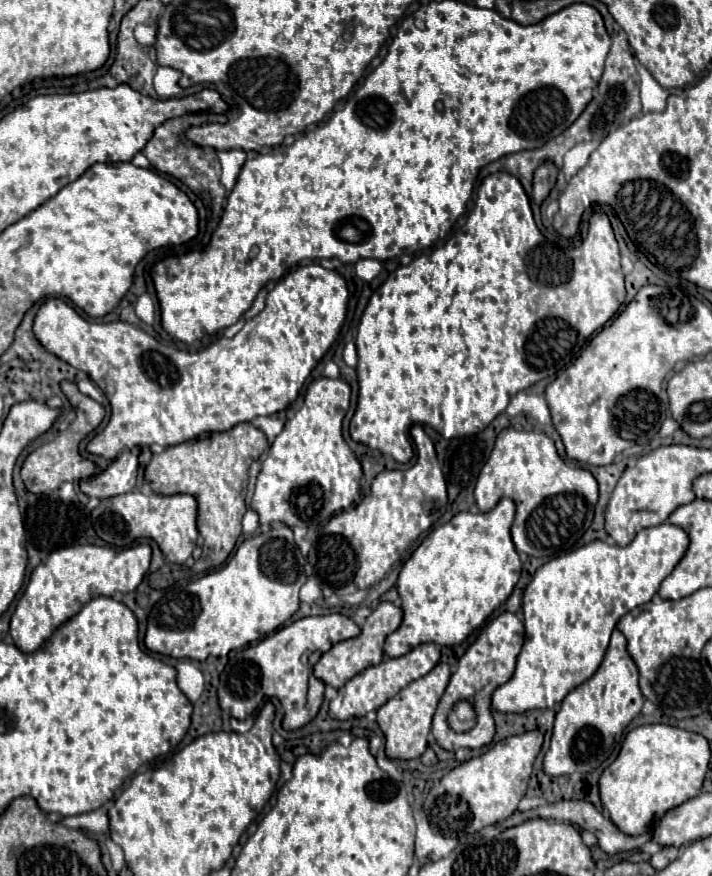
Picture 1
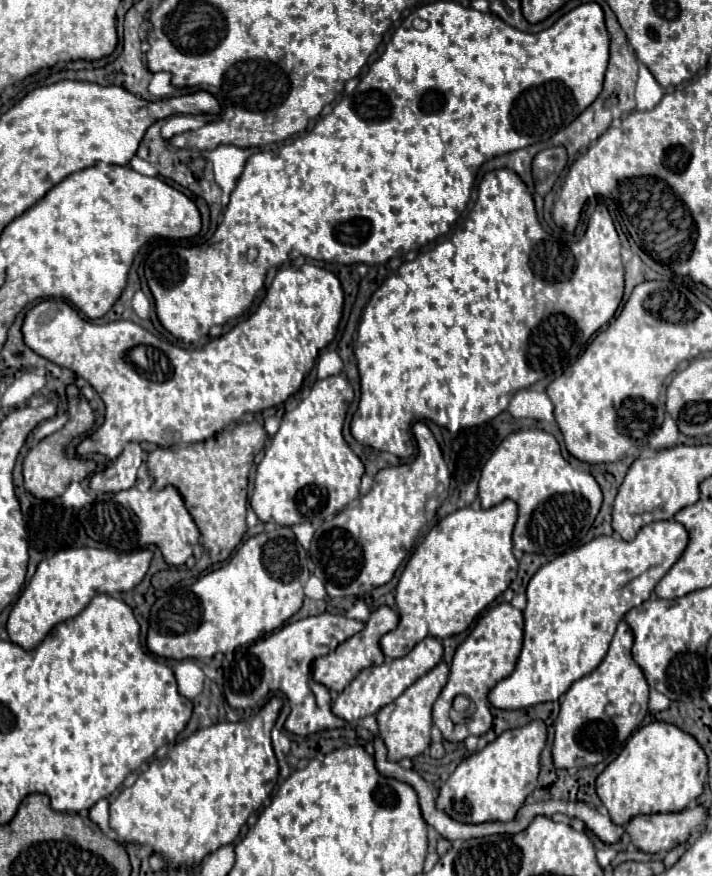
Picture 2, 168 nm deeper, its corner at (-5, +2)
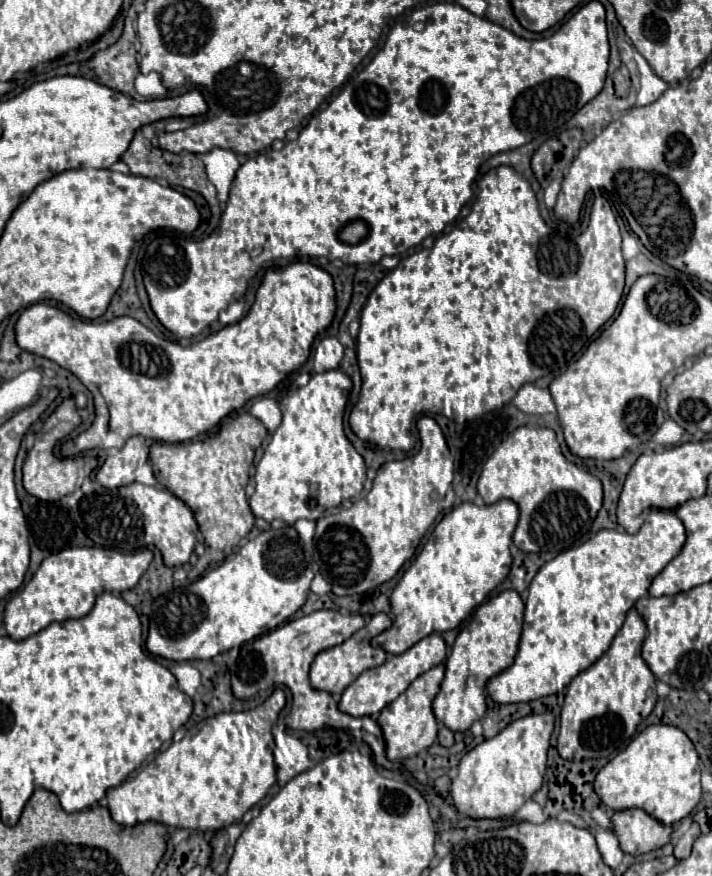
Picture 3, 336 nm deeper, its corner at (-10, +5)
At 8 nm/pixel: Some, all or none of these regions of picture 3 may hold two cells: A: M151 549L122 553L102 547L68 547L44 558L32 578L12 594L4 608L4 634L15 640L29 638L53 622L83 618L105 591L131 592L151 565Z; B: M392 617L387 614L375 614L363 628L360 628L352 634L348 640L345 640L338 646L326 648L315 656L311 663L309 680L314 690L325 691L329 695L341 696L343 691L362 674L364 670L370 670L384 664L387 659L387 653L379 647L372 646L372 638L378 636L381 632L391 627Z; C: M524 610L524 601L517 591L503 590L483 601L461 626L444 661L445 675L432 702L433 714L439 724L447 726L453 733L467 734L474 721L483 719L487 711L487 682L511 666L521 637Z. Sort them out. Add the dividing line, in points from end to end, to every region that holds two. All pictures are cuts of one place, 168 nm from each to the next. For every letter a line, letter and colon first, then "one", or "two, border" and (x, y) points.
A: one
B: one
C: one

